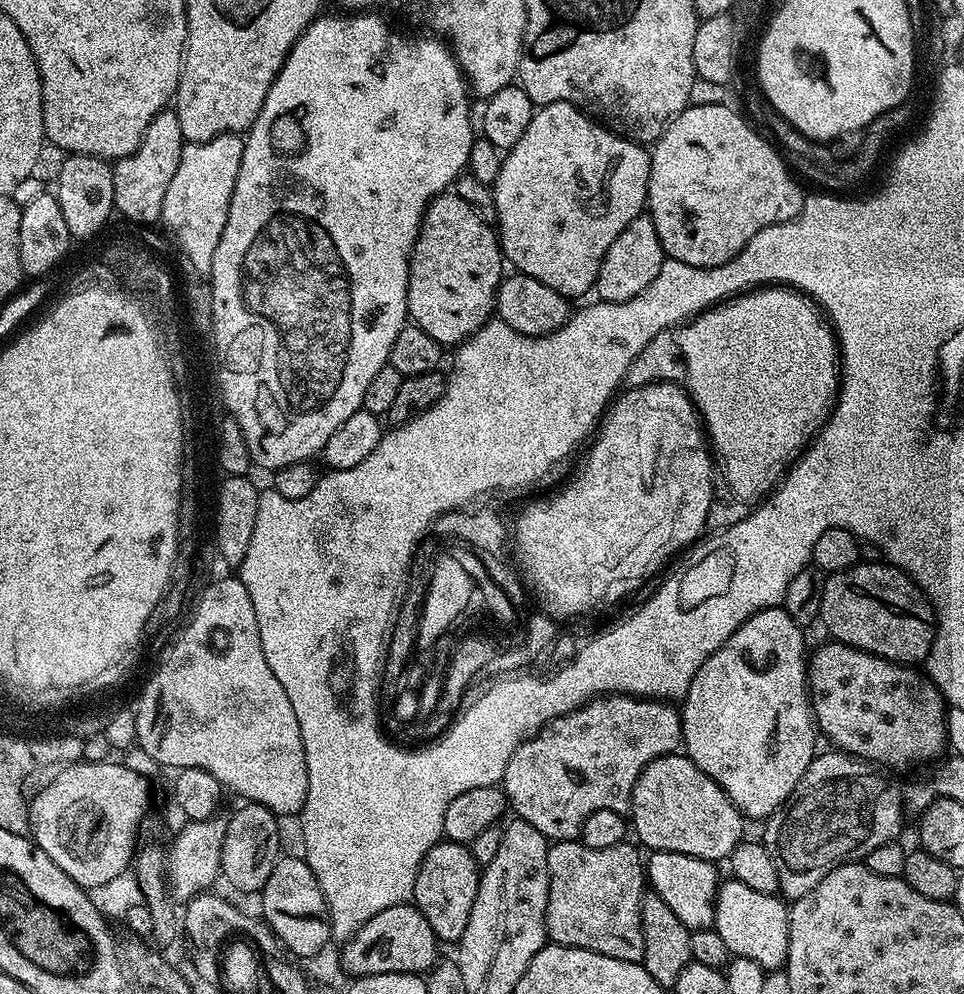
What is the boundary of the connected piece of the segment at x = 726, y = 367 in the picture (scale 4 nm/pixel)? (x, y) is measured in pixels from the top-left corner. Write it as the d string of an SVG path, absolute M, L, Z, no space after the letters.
M760 286L755 290L749 290L701 312L699 316L689 319L683 327L684 335L680 343L684 344L685 355L689 355L689 379L686 383L686 391L696 405L697 413L706 429L706 436L710 441L711 451L718 461L719 471L720 468L724 471L724 480L728 483L727 491L739 493L739 497L747 502L763 501L779 485L793 461L801 455L806 442L811 441L823 428L836 406L842 368L838 363L838 341L833 329L822 315L821 309L809 297L788 286Z

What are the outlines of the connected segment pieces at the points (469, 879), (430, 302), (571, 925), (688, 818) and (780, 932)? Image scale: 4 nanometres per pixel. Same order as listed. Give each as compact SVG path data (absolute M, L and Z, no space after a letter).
M438 843L428 851L424 861L420 863L412 891L412 900L416 909L426 918L426 922L430 922L430 930L434 930L437 941L458 942L462 938L462 934L466 930L466 922L470 922L470 910L474 910L474 898L478 894L480 874L481 869L478 867L476 859L472 857L471 847L466 844Z
M449 190L434 197L424 212L420 233L408 263L408 314L411 323L426 330L426 334L430 334L430 338L441 346L463 344L493 315L496 291L505 272L506 261L500 250L497 229L482 222L474 206L456 195L455 191Z
M574 839L557 840L549 847L546 926L551 943L560 944L563 948L590 950L606 958L618 958L631 964L643 961L644 935L640 900L646 891L646 864L642 856L640 860L641 849L635 843L632 843L633 845L631 843L606 846L606 850L594 850L581 844L579 839Z
M684 754L659 756L634 782L630 828L652 852L677 852L713 862L727 861L745 839L745 817L730 798Z
M728 878L716 892L714 927L722 934L722 942L726 942L732 956L750 958L750 962L758 962L765 970L783 969L788 963L789 911L789 905L779 895L758 894L758 890L750 890L746 882Z

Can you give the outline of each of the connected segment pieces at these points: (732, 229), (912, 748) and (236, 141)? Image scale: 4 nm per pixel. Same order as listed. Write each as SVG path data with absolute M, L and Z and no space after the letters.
M689 106L682 109L674 119L668 121L663 134L660 135L659 140L655 141L650 152L652 165L648 179L646 212L654 222L654 230L658 230L658 242L662 242L662 250L667 259L677 260L686 266L694 266L695 268L722 266L734 259L746 246L746 242L750 242L750 238L754 238L754 234L758 234L766 226L774 226L778 222L793 220L800 213L800 208L804 205L805 193L800 192L799 186L796 185L797 177L793 175L790 168L790 173L788 173L783 158L779 156L781 153L771 143L768 145L742 117L740 112L726 110L726 106Z
M827 643L813 656L811 653L808 660L808 695L817 729L823 735L825 732L839 751L885 769L912 768L915 764L931 765L946 748L946 701L935 684L915 667L895 664L893 660L875 656L849 644Z
M235 132L210 138L197 144L185 143L178 170L166 189L166 202L162 202L160 220L164 228L176 228L189 256L197 268L208 268L208 261L218 250L218 238L226 230L226 218L230 210L230 198L234 194L238 166L242 166L242 150L245 137Z

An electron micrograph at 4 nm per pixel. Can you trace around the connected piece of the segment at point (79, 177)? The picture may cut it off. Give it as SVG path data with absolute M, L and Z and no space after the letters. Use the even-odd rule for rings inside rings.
M68 154L60 164L60 177L56 180L54 195L62 206L62 218L77 241L87 241L97 235L99 228L114 216L114 178L112 164L96 156ZM96 232L96 233L95 233Z

